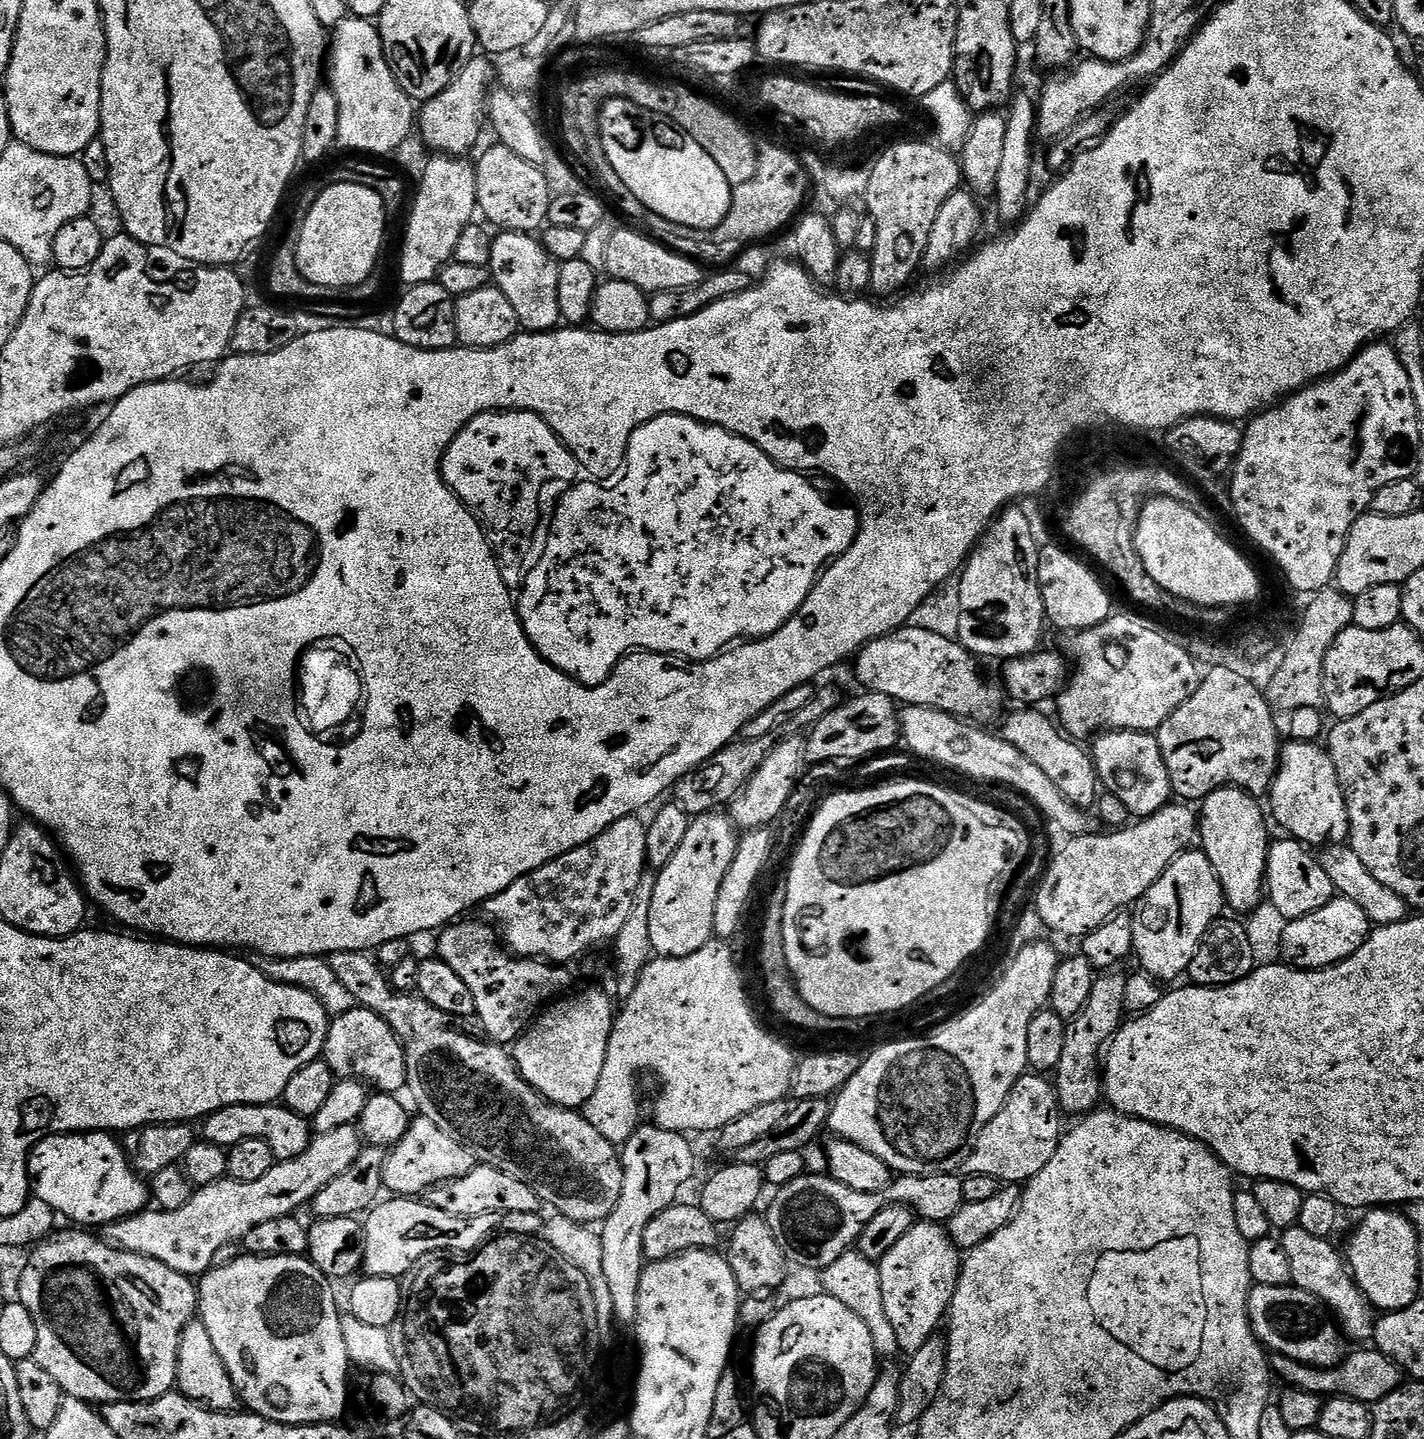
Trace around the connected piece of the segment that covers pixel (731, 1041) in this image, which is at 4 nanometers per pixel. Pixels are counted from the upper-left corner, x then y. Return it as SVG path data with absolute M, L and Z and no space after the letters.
M714 938L686 958L652 958L642 970L633 993L623 1001L624 1009L621 1012L619 1009L612 1022L602 1078L598 1078L594 1094L590 1094L582 1109L586 1122L611 1144L624 1145L641 1127L640 1088L636 1085L636 1076L643 1072L653 1072L660 1079L660 1097L656 1100L654 1117L656 1127L681 1134L719 1133L730 1122L742 1118L742 1114L750 1114L750 1110L765 1102L785 1099L793 1091L792 1052L766 1029L760 1028L748 1005L736 956L724 944L727 943Z

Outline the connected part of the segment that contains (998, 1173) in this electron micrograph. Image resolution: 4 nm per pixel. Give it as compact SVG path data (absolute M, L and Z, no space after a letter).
M1044 1074L1021 1076L1020 1081L1014 1086L1014 1090L1010 1090L1002 1110L998 1110L998 1114L994 1114L994 1118L990 1118L990 1122L986 1122L982 1134L978 1134L970 1158L966 1158L964 1163L963 1175L987 1174L989 1178L994 1178L1008 1186L1020 1186L1032 1180L1038 1174L1038 1170L1042 1170L1042 1166L1046 1166L1046 1162L1050 1162L1050 1158L1054 1158L1054 1150L1058 1150L1062 1135L1060 1116L1062 1117L1062 1109L1059 1099L1056 1097L1055 1083Z

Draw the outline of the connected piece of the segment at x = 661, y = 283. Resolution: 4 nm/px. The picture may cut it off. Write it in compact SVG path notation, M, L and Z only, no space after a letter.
M623 226L617 227L614 238L610 238L610 250L606 250L604 266L611 279L630 282L649 294L662 290L682 290L682 286L694 286L702 282L706 275L705 269L697 261L681 256L679 252L671 252L659 239L651 240Z

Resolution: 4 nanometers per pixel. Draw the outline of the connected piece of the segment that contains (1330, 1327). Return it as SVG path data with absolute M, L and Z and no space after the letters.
M1255 1285L1248 1294L1248 1317L1252 1323L1252 1333L1265 1349L1288 1356L1299 1364L1332 1368L1346 1355L1346 1337L1339 1323L1318 1298L1301 1288Z

